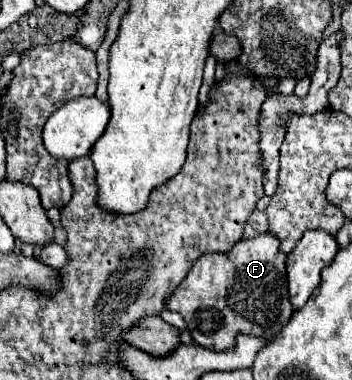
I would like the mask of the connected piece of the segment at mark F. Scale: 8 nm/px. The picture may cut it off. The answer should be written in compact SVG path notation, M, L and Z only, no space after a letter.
M259 234L251 240L241 240L229 254L205 254L193 264L187 278L177 286L175 294L167 300L167 308L171 312L179 312L187 322L193 340L209 350L219 352L231 350L237 334L249 334L271 342L293 314L287 292L285 260L287 256L279 252L279 240L271 234Z

